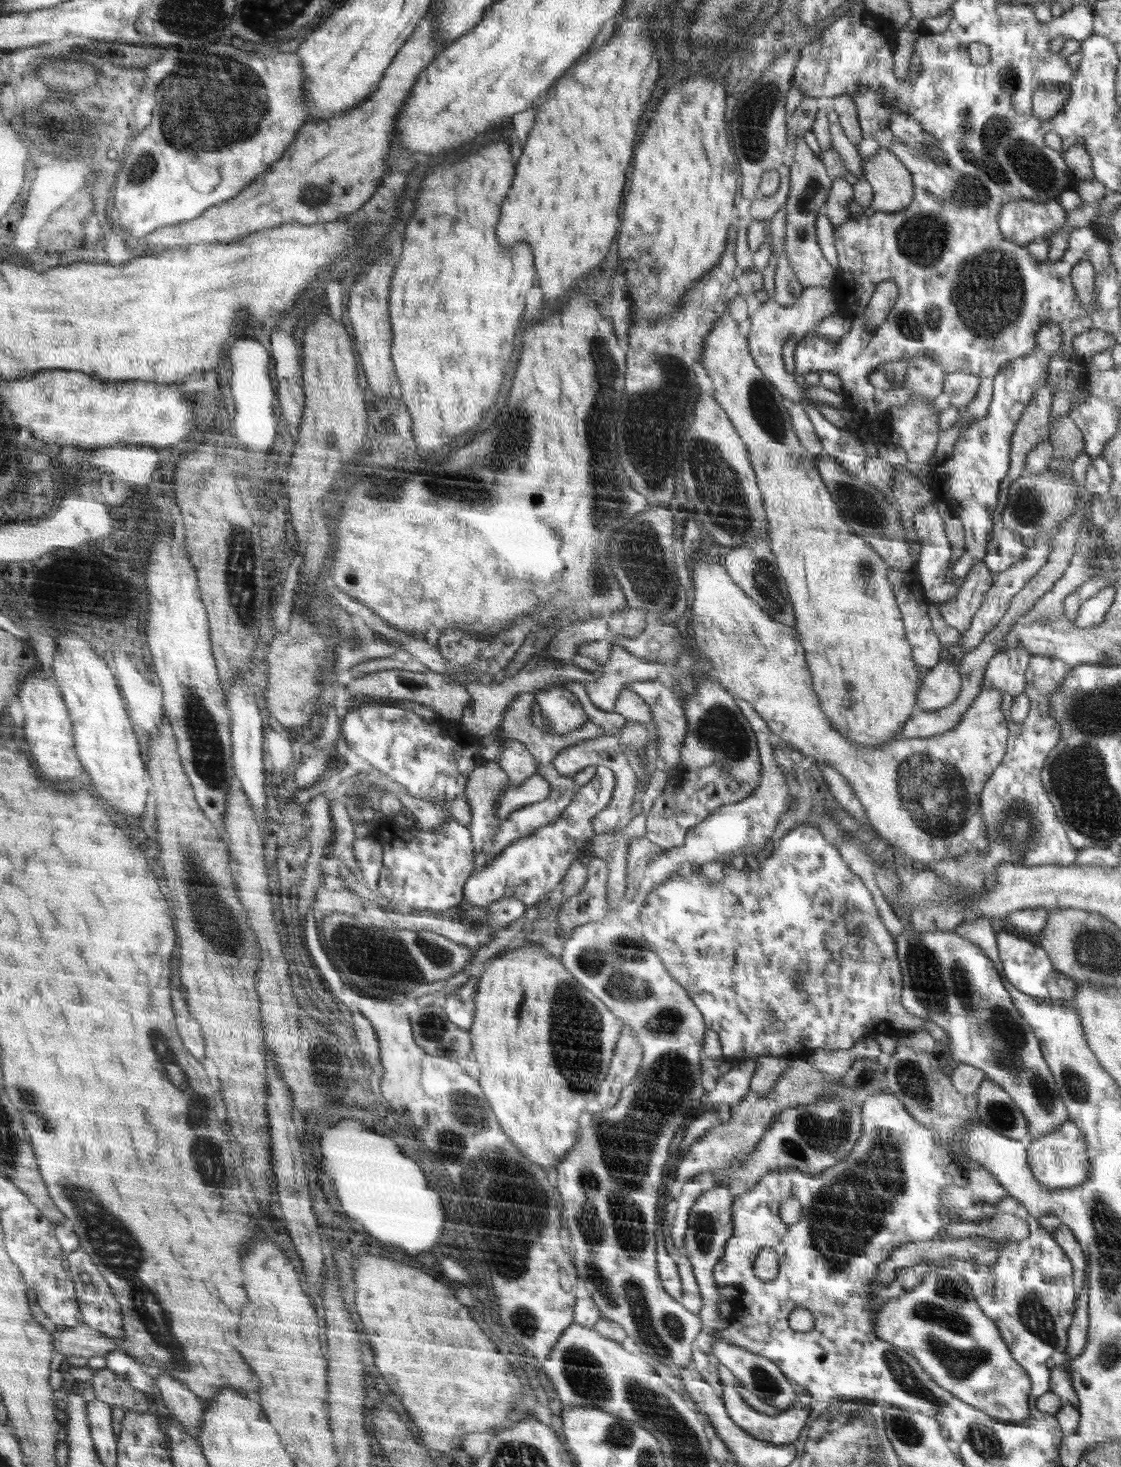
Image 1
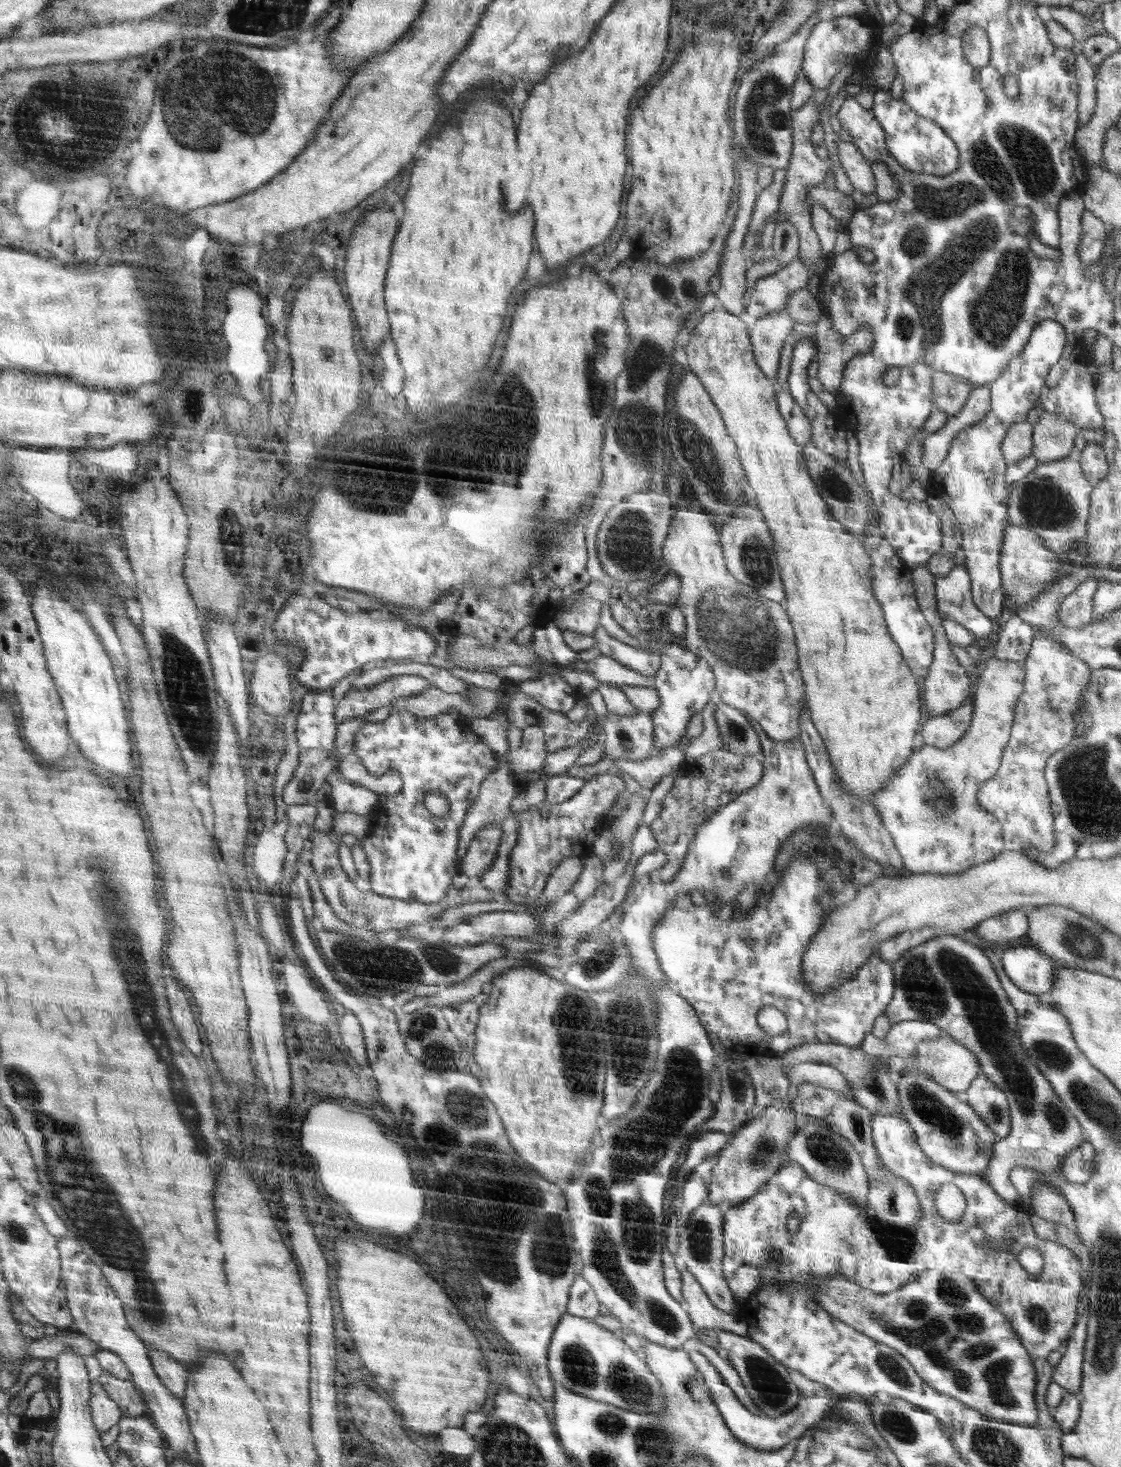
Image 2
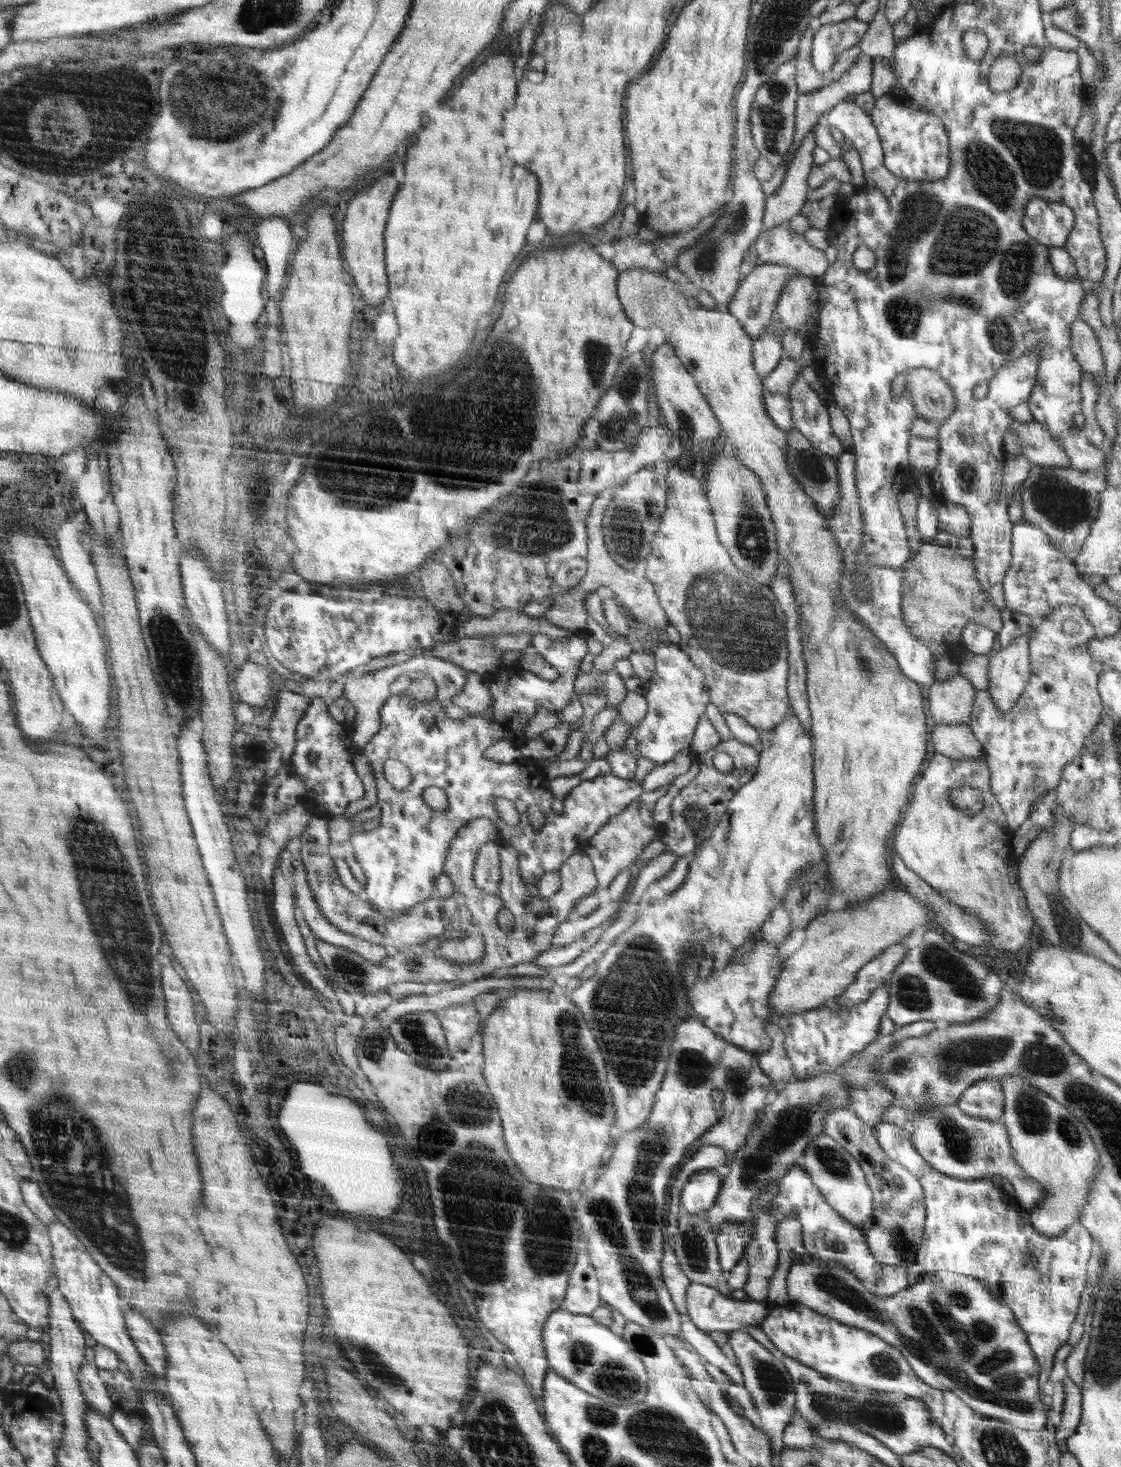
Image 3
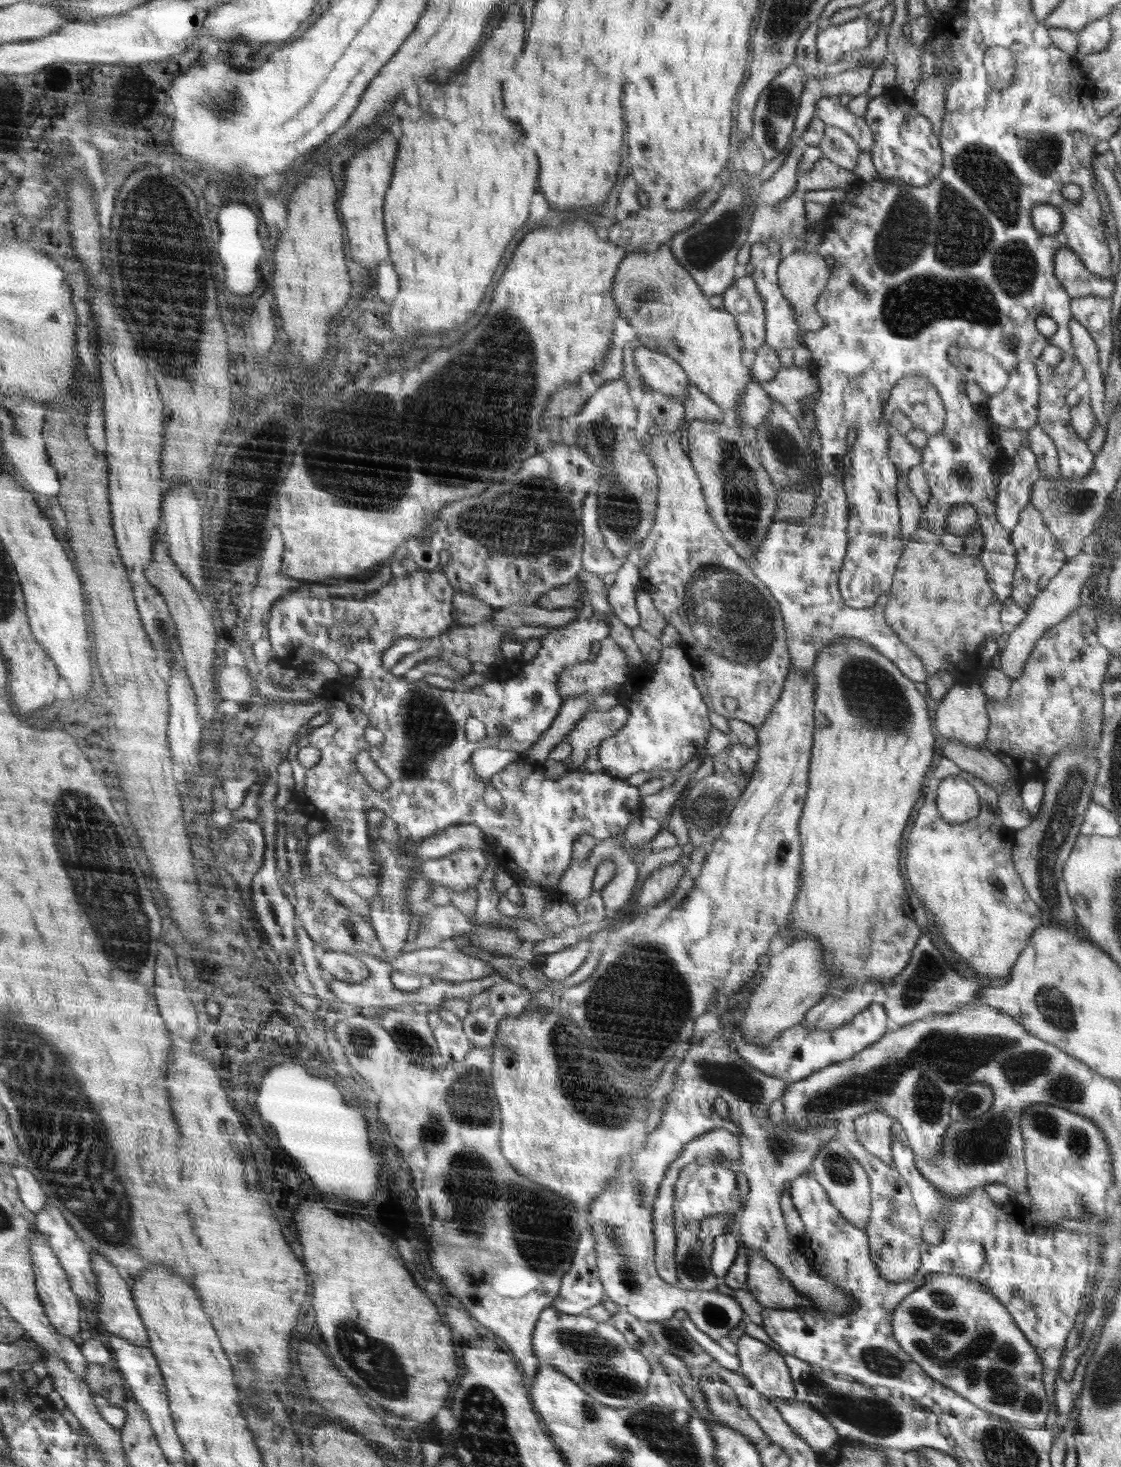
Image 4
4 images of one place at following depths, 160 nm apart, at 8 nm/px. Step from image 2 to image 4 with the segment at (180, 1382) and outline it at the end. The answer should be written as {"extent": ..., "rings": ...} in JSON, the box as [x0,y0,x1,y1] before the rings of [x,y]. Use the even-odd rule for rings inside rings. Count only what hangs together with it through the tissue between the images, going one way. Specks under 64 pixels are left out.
{"extent":[88,1248,149,1348],"rings":[[[92,1248],[88,1249],[93,1255],[93,1273],[97,1278],[99,1325],[113,1335],[136,1343],[138,1346],[149,1348],[148,1330],[146,1330],[144,1320],[141,1318],[141,1312],[138,1312],[137,1304],[133,1301],[130,1283],[122,1278],[119,1270],[104,1255],[100,1255],[98,1251],[94,1251]]]}

